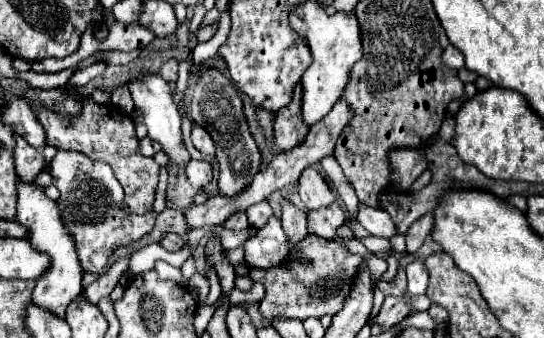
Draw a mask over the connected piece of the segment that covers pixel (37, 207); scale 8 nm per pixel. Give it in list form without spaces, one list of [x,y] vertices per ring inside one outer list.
[[[18,183],[18,213],[16,213],[18,223],[26,225],[30,229],[28,239],[34,243],[34,247],[38,249],[46,249],[46,253],[52,257],[52,265],[50,271],[46,271],[46,275],[42,275],[36,281],[34,293],[32,293],[32,303],[36,307],[42,307],[48,313],[54,313],[56,317],[64,317],[66,307],[80,295],[82,291],[82,267],[78,263],[76,251],[74,251],[74,241],[70,239],[70,231],[66,231],[66,227],[62,227],[60,215],[58,215],[58,207],[52,199],[48,199],[44,195],[42,187],[36,187],[34,183]]]

